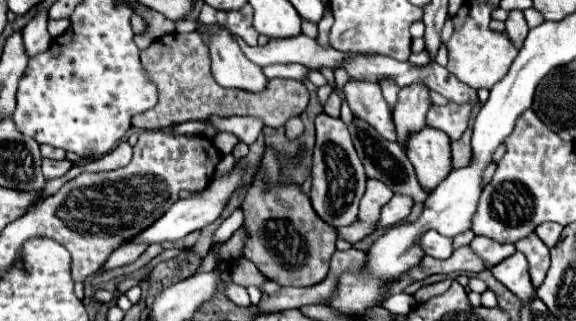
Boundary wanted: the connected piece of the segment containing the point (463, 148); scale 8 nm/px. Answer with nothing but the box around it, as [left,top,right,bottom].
[451,128,473,168]

